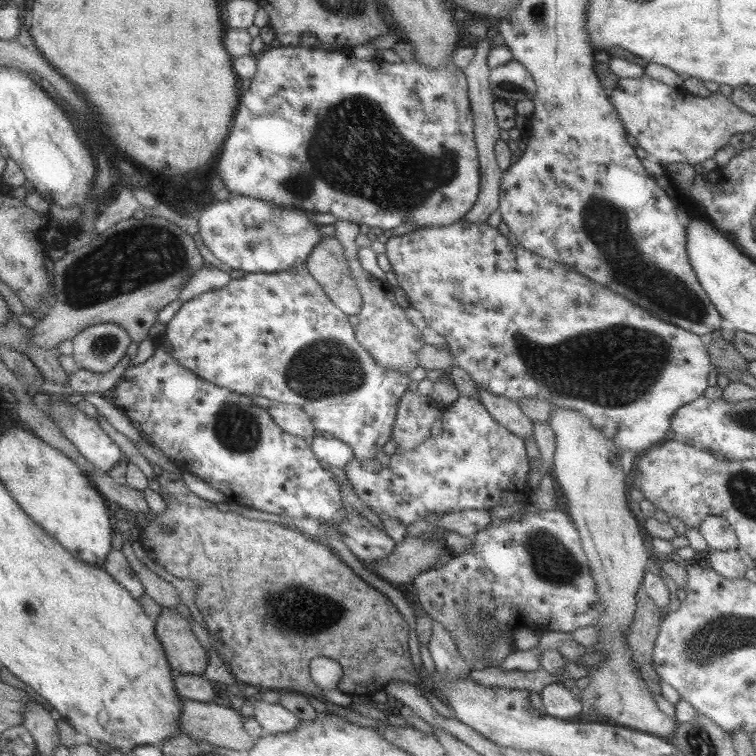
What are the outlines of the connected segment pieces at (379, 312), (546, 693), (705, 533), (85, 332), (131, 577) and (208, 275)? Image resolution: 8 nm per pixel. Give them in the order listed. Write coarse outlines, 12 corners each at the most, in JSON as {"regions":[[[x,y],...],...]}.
{"regions":[[[335,221],[362,301],[355,340],[379,367],[409,374],[424,345],[392,286],[361,267],[359,225]],[[561,683],[545,686],[541,712],[557,719],[583,713],[582,701]],[[709,515],[698,532],[707,549],[737,547],[737,536],[723,517]],[[101,322],[71,342],[76,369],[101,374],[123,358],[132,340]],[[111,548],[101,566],[133,598],[143,585],[121,551]],[[203,262],[179,290],[186,302],[202,292],[223,288],[229,275]]]}

